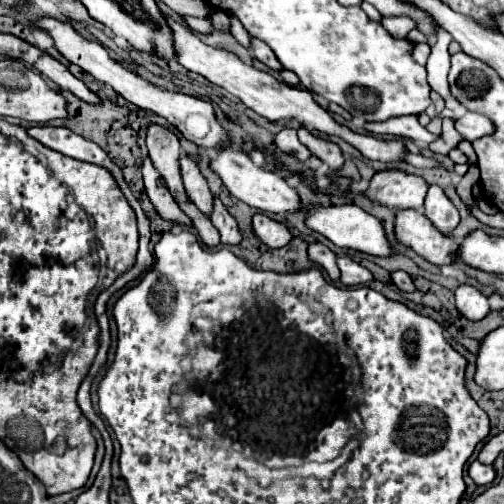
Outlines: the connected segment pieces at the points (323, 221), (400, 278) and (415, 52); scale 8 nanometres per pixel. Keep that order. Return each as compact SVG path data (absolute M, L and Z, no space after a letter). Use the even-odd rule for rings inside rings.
M315 204L305 212L305 226L313 232L323 234L339 248L353 248L353 250L373 254L373 256L389 256L391 254L391 246L383 234L383 226L379 224L379 220L373 218L371 214L363 212L355 204L341 204L341 206Z
M393 272L391 280L395 282L395 286L403 292L415 292L415 284L411 280L411 276L407 272Z
M413 42L411 56L415 56L417 64L425 66L429 56L429 44L425 44L425 42Z

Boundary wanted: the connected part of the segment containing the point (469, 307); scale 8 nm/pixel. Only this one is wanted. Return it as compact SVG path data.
M459 286L455 290L455 306L467 320L483 320L489 314L487 298L473 286Z

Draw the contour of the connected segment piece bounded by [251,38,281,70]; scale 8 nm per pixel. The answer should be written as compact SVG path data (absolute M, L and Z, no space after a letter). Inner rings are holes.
M251 38L251 54L257 60L261 60L265 66L269 66L271 70L281 70L281 64L279 64L277 56L273 54L273 50L265 42L259 42L257 38Z

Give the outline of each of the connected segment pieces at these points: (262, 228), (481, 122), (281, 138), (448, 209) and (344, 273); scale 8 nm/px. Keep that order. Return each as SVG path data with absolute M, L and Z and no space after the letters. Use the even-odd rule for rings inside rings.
M257 212L253 216L253 232L269 248L281 248L281 246L285 246L293 238L285 224L275 222L275 220L271 220L269 216L265 216L261 212Z
M467 112L467 116L455 120L455 130L469 142L481 138L481 136L487 136L493 132L493 126L491 126L491 120L481 116L481 114L473 114L473 112Z
M283 128L283 130L275 136L275 146L277 146L281 152L285 152L285 154L295 156L299 162L305 162L305 160L311 156L311 152L299 142L297 132L291 130L291 128Z
M429 186L429 192L425 196L425 216L439 228L441 234L451 236L453 228L459 224L459 212L451 204L451 200L443 194L439 186Z
M347 256L337 258L337 266L341 270L341 284L345 286L357 286L357 284L365 284L373 280L373 274L367 268L363 268L361 264L353 262Z

